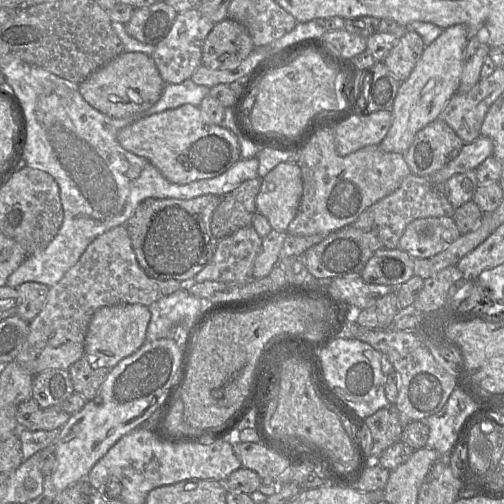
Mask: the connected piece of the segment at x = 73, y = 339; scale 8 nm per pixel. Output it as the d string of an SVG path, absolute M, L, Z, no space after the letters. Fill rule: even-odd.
M125 225L114 227L94 239L63 278L49 287L46 302L30 322L28 337L15 361L32 375L48 369L69 367L85 354L85 336L94 312L104 306L142 304L150 306L184 287L174 279L149 278L139 266Z

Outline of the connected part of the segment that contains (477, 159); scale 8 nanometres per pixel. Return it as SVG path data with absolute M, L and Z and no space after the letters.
M483 136L471 143L464 143L456 158L428 178L433 185L443 185L455 174L475 170L485 159L493 154L493 147L493 141Z

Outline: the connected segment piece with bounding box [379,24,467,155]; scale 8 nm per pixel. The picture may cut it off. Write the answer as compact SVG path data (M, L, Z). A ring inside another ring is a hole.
M456 24L443 29L436 40L425 46L411 74L399 86L392 109L391 127L379 145L383 151L404 155L417 132L439 118L459 89L466 45L467 29L463 24Z

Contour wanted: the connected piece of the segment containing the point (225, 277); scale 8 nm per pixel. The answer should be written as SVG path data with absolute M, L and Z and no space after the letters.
M252 226L220 239L212 261L195 275L193 282L247 284L253 281L254 261L261 252L262 239Z

